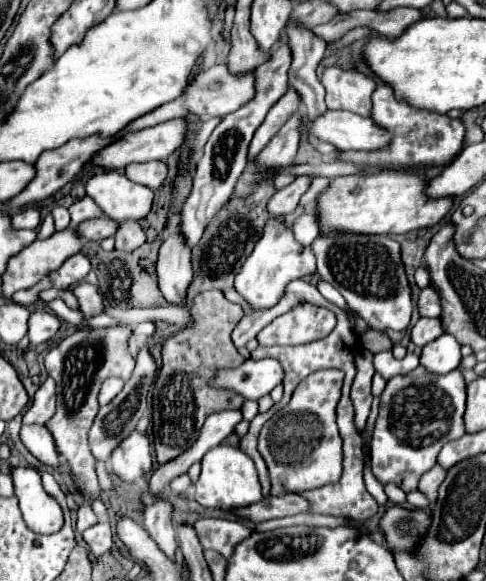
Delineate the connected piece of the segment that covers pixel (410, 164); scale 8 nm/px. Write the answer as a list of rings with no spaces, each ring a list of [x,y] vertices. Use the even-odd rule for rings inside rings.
[[[381,82],[373,92],[373,116],[379,126],[393,132],[393,142],[385,150],[377,152],[343,152],[341,160],[351,164],[365,164],[373,168],[431,168],[445,166],[459,154],[465,140],[465,126],[459,118],[449,118],[445,114],[417,110],[409,102],[399,100],[393,88]]]

